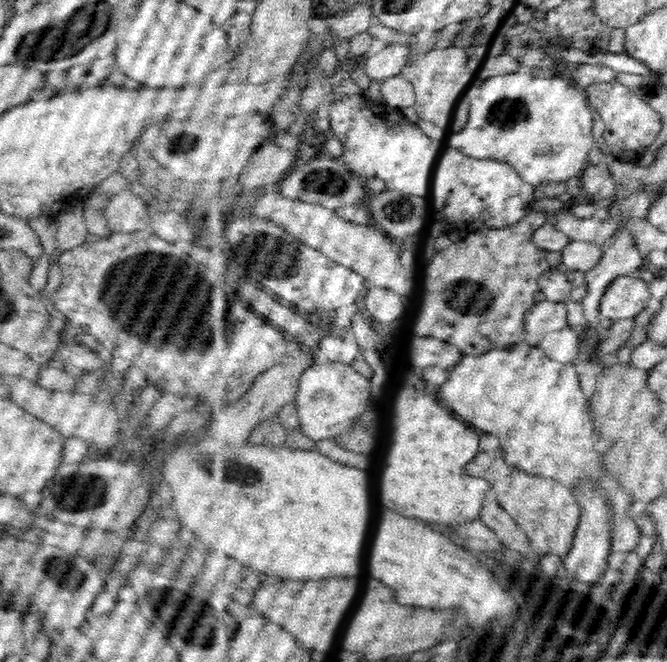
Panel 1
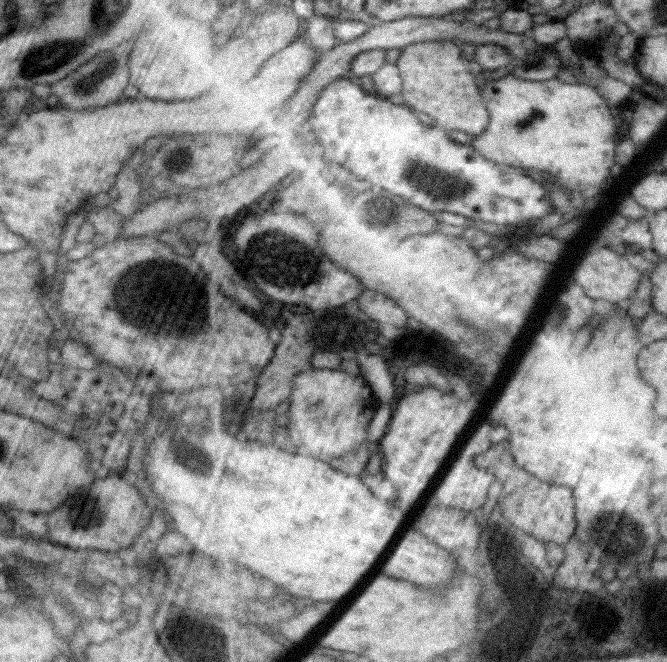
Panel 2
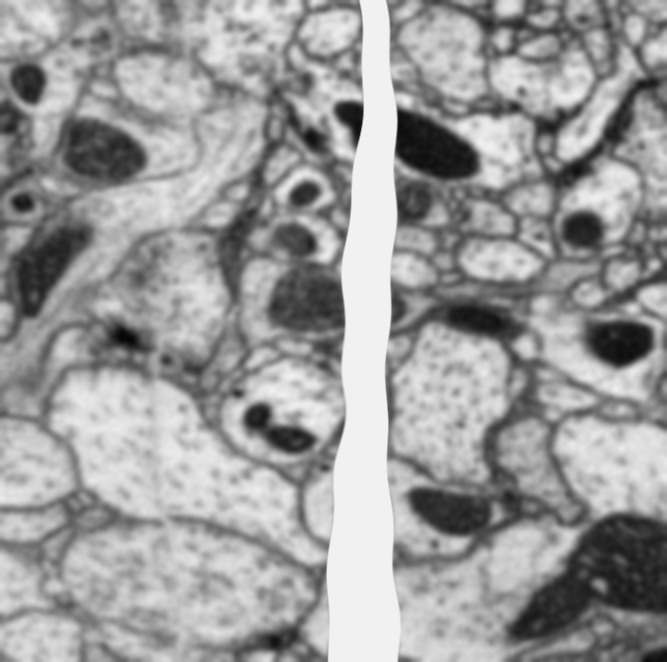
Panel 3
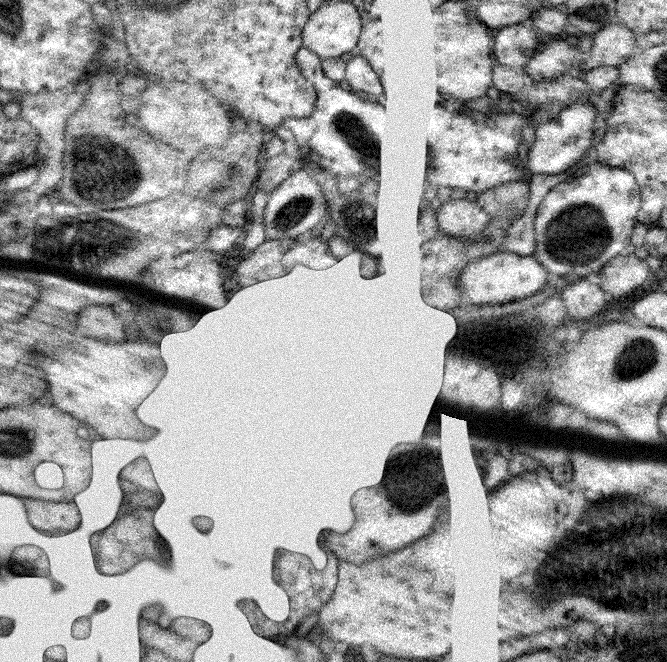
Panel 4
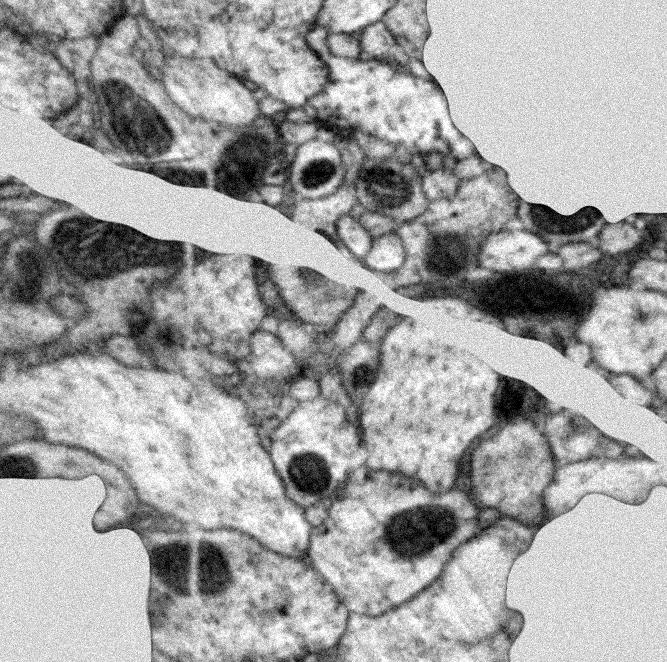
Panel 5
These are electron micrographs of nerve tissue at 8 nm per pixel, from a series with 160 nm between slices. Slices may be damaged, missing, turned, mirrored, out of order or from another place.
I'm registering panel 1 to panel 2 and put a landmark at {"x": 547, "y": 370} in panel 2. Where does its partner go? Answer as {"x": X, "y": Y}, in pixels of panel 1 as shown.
{"x": 537, "y": 377}

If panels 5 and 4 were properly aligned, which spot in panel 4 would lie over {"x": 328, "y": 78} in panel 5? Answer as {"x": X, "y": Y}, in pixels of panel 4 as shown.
{"x": 313, "y": 100}

